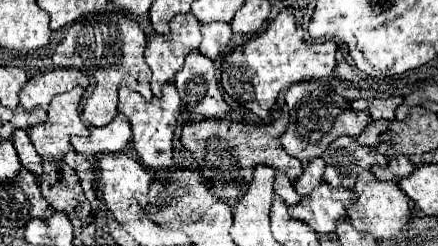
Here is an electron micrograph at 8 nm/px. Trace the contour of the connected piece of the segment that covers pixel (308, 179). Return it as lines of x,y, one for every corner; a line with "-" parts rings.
312,159
312,161
304,167
304,173
302,173
300,181
296,181
296,191
298,191
298,195
308,197
308,193
310,193
316,185
320,185
320,181
322,181
322,177
324,177
324,169
326,169
326,165
324,165
322,159

